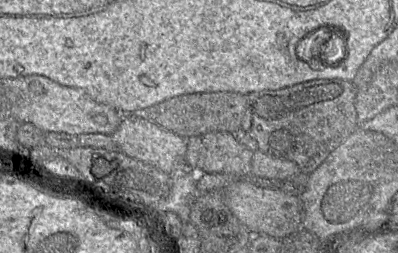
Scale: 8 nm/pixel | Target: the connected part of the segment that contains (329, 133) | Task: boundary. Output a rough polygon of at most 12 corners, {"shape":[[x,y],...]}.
{"shape":[[354,83],[251,92],[241,129],[309,175],[358,128]]}

